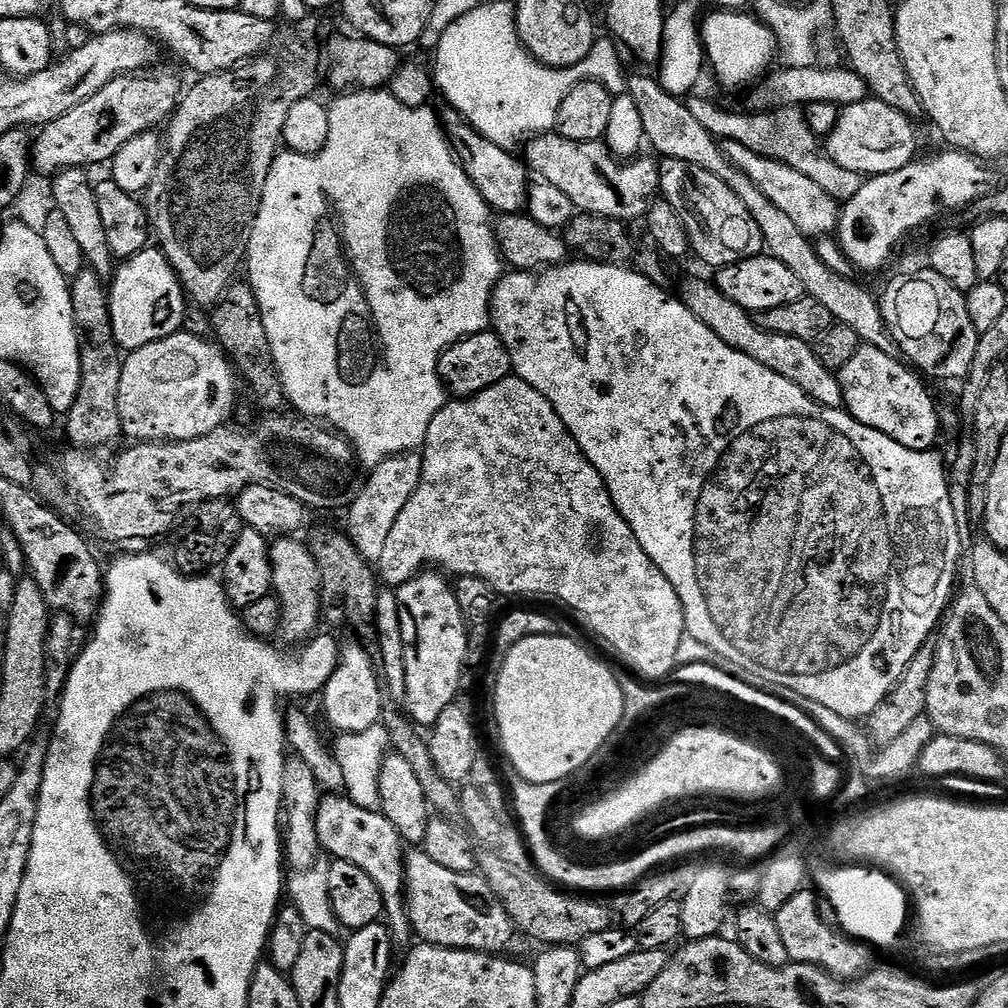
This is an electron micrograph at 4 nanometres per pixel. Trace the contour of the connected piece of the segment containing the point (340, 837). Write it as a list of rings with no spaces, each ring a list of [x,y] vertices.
[[[328,794],[321,799],[316,810],[318,842],[329,857],[345,860],[358,870],[370,874],[374,886],[384,899],[384,916],[393,941],[400,942],[410,936],[408,910],[404,895],[404,854],[405,845],[398,830],[390,826],[384,813],[375,808],[358,806],[344,794]]]

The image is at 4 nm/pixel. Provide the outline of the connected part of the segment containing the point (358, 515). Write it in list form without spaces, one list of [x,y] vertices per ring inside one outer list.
[[[414,451],[405,452],[402,456],[394,456],[375,465],[369,471],[370,476],[365,477],[358,498],[347,509],[346,533],[357,548],[358,554],[369,564],[379,565],[390,530],[394,530],[394,524],[405,509],[406,502],[410,502],[414,490],[418,490],[418,482],[422,478],[423,461],[423,455],[419,451]]]

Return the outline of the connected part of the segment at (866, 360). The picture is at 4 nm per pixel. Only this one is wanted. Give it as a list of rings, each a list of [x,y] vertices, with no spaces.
[[[866,344],[840,368],[838,375],[844,408],[862,426],[870,426],[870,430],[878,430],[910,450],[927,452],[935,445],[932,443],[942,433],[938,404],[932,401],[925,381],[907,363]]]

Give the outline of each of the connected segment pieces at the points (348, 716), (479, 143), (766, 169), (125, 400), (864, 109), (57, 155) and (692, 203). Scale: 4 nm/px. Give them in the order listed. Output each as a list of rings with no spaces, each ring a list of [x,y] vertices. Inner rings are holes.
[[[358,642],[344,644],[334,674],[322,689],[324,712],[339,733],[361,733],[379,723],[381,698],[384,695],[378,673],[373,668],[367,649]]]
[[[448,110],[445,113],[442,116],[444,135],[448,137],[448,144],[452,147],[453,154],[456,155],[456,161],[460,163],[462,170],[466,170],[466,178],[470,178],[470,182],[474,182],[474,190],[478,190],[478,194],[482,194],[482,198],[488,203],[488,207],[492,209],[493,213],[523,213],[528,202],[528,185],[530,183],[528,165],[524,163],[519,155],[513,154],[509,149],[498,146],[482,134],[478,134],[478,130],[474,130],[459,112]]]
[[[733,140],[721,141],[721,148],[731,163],[762,190],[762,194],[770,199],[772,205],[789,215],[794,226],[797,226],[804,236],[815,238],[831,235],[839,227],[839,201],[832,199],[830,194],[808,175],[794,170],[789,164],[760,156],[757,152]]]
[[[189,330],[175,332],[173,336],[162,338],[158,342],[150,342],[138,350],[127,353],[124,356],[122,366],[122,382],[118,386],[118,414],[124,427],[123,435],[129,436],[132,442],[171,442],[174,440],[193,440],[199,436],[210,434],[214,429],[229,423],[228,415],[232,412],[232,407],[236,404],[236,380],[238,384],[238,373],[231,360],[224,354],[224,349],[217,346],[211,339],[203,340],[200,336],[195,336]]]
[[[869,98],[862,102],[843,105],[840,109],[838,126],[826,137],[826,155],[842,170],[854,170],[859,176],[881,176],[917,159],[920,148],[920,136],[916,133],[917,121],[911,116],[886,106],[886,102]]]
[[[160,72],[157,76],[146,76],[150,74],[131,74],[120,75],[108,82],[102,90],[98,90],[93,97],[86,98],[72,110],[62,114],[56,121],[43,125],[40,132],[30,144],[30,164],[33,169],[36,168],[45,178],[51,178],[56,173],[67,168],[87,169],[88,164],[104,164],[116,159],[116,156],[134,138],[138,138],[143,132],[150,132],[160,127],[171,117],[176,110],[176,105],[182,99],[182,87],[180,80],[172,72]]]
[[[681,160],[659,161],[660,190],[659,195],[682,218],[682,226],[686,226],[686,234],[690,238],[690,246],[694,256],[704,264],[709,264],[712,270],[719,270],[742,262],[751,256],[761,255],[764,239],[750,218],[750,210],[722,178],[714,178],[710,170],[702,170],[702,166],[694,166]]]

